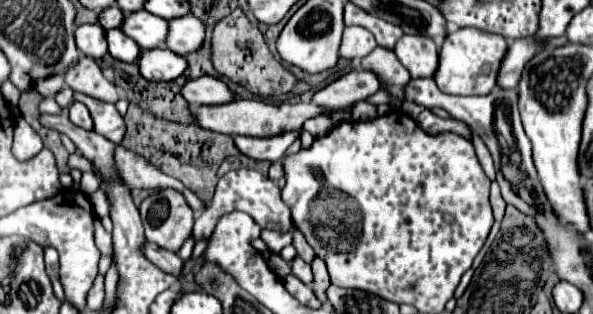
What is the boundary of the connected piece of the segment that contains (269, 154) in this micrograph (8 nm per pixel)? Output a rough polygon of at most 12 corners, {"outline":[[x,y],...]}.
{"outline":[[300,130],[268,138],[236,136],[242,154],[276,162],[298,140]]}

